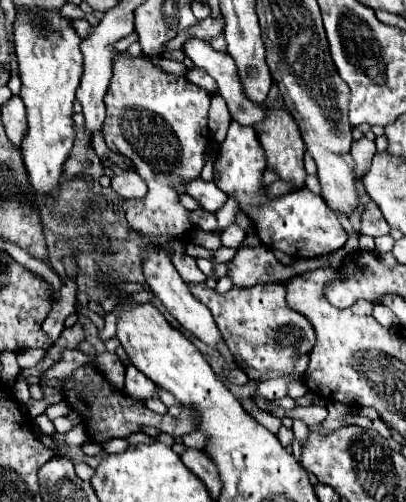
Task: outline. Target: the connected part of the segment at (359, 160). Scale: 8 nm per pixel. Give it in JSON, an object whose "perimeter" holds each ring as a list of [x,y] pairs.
{"perimeter":[[[367,137],[355,141],[353,147],[351,147],[351,155],[353,155],[355,163],[357,163],[355,175],[357,175],[357,179],[361,179],[361,175],[363,175],[363,173],[369,169],[369,165],[371,165],[371,157],[375,155],[375,141],[373,141],[373,139],[367,139]]]}

